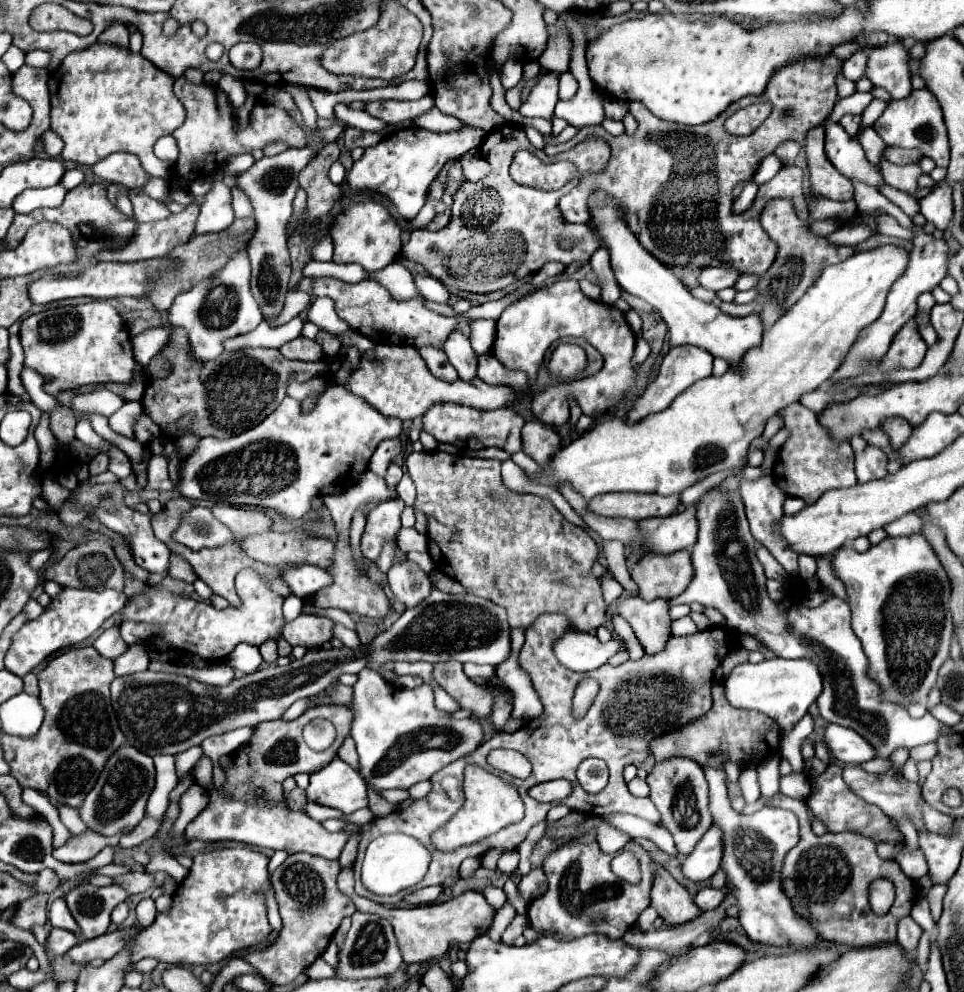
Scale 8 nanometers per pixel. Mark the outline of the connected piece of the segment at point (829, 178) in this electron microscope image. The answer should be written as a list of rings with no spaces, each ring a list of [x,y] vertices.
[[[814,127],[804,141],[808,171],[812,181],[812,193],[818,197],[848,201],[852,199],[852,183],[834,169],[834,165],[824,155],[824,127]]]

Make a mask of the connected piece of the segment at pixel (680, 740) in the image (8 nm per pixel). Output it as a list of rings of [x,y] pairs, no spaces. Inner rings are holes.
[[[738,647],[726,655],[726,659],[722,661],[722,665],[716,671],[716,681],[712,685],[712,709],[706,715],[702,715],[700,719],[694,719],[680,729],[674,729],[670,733],[656,737],[650,743],[650,751],[656,757],[656,761],[674,757],[674,755],[682,755],[682,757],[694,759],[700,765],[722,767],[724,761],[742,763],[750,755],[754,755],[758,761],[764,761],[768,755],[774,755],[778,751],[778,745],[780,745],[778,725],[774,721],[770,721],[770,717],[758,715],[758,711],[734,709],[724,697],[722,679],[730,673],[730,669],[734,669],[736,665],[746,663],[746,661],[748,661],[748,651],[744,647]]]

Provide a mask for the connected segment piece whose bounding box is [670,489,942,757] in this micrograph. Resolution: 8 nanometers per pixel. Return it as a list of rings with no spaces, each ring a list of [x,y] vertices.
[[[710,489],[698,503],[696,503],[696,517],[698,517],[698,541],[692,549],[692,565],[694,565],[694,577],[690,581],[690,585],[686,587],[686,591],[678,597],[674,597],[670,601],[670,605],[678,605],[678,603],[700,603],[704,607],[712,607],[716,611],[720,611],[726,619],[726,627],[738,631],[738,633],[746,633],[752,635],[754,639],[758,639],[766,649],[770,649],[776,657],[782,659],[810,659],[812,663],[816,663],[816,667],[820,669],[822,675],[822,683],[824,689],[820,693],[820,697],[816,699],[820,715],[828,721],[828,723],[836,723],[836,725],[844,725],[854,729],[856,733],[860,733],[874,749],[876,749],[876,757],[890,757],[890,753],[896,747],[918,747],[930,741],[936,741],[936,737],[940,735],[940,721],[936,721],[932,715],[924,715],[920,719],[914,719],[908,715],[906,707],[888,701],[884,697],[882,687],[868,675],[868,657],[862,651],[862,645],[858,641],[858,637],[852,631],[852,613],[848,603],[844,603],[838,597],[828,599],[826,603],[822,603],[816,609],[808,609],[804,605],[794,605],[788,611],[780,611],[778,603],[770,599],[768,591],[766,591],[766,575],[764,569],[760,565],[760,561],[756,559],[756,539],[750,533],[746,515],[744,515],[744,505],[738,493],[720,493],[718,489]]]

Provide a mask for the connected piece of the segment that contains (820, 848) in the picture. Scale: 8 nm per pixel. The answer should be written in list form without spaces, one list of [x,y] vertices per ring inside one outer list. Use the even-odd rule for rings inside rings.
[[[778,793],[778,797],[774,797],[770,803],[780,809],[790,809],[800,821],[800,841],[788,851],[782,867],[782,889],[792,901],[794,909],[800,915],[810,917],[810,923],[816,927],[824,941],[856,949],[896,943],[898,921],[910,913],[918,897],[916,881],[906,877],[898,863],[880,859],[876,855],[876,843],[870,839],[858,837],[856,833],[816,837],[810,829],[812,815],[804,801]],[[878,877],[888,877],[896,885],[896,901],[886,915],[876,915],[868,903],[868,887]]]

